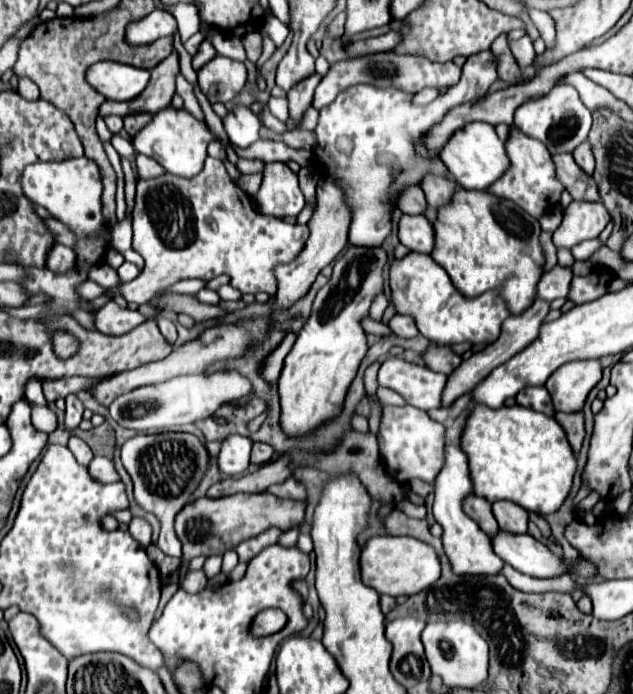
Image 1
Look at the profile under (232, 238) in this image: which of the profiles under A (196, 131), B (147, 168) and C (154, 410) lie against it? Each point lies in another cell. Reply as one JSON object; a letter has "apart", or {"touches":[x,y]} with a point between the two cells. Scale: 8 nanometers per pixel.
{"A":{"touches":[188,177]},"B":{"touches":[151,177]},"C":"apart"}

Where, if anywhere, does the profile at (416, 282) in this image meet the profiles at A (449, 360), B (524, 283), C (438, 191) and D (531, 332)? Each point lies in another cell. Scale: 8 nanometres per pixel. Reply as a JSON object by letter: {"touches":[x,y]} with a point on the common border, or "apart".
{"A":{"touches":[440,344]},"B":{"touches":[466,295]},"C":"apart","D":{"touches":[500,330]}}

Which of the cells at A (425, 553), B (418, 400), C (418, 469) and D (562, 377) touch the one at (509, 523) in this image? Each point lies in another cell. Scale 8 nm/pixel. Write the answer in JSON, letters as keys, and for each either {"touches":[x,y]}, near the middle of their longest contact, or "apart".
{"A":"apart","B":"apart","C":"apart","D":"apart"}

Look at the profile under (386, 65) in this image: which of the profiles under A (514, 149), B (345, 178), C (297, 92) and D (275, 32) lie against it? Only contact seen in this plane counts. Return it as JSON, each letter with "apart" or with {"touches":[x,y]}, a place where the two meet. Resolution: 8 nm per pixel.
{"A":"apart","B":{"touches":[370,86]},"C":{"touches":[314,91]},"D":"apart"}

